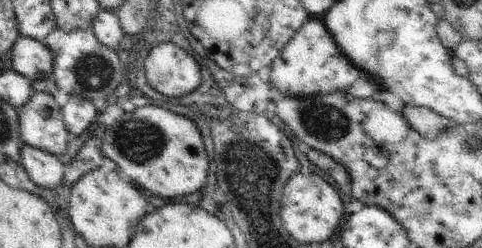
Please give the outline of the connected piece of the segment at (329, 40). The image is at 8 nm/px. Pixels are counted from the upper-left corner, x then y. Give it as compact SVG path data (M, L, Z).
M319 19L307 20L278 53L271 67L271 83L277 85L277 89L287 96L325 96L336 90L366 99L373 98L382 89L381 80L349 62Z

